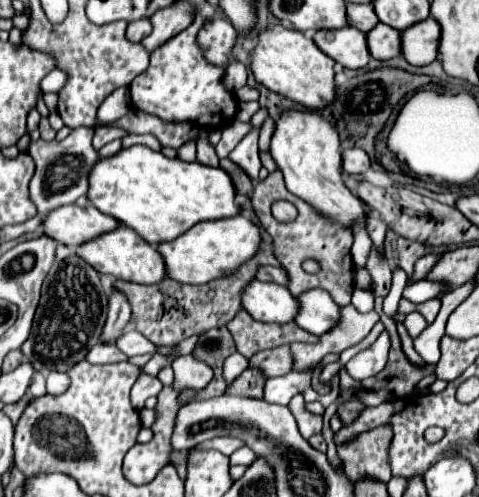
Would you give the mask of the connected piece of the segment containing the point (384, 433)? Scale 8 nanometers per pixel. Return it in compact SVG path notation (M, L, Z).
M380 425L376 429L370 429L368 435L360 433L354 439L340 443L336 447L338 457L344 459L344 467L348 475L356 481L356 477L370 475L376 479L390 481L392 469L390 469L390 443L392 443L392 427Z

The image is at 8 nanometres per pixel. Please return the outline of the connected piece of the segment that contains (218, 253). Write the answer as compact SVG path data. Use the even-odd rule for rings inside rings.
M230 217L230 219L216 219L216 221L202 221L200 225L194 225L184 233L184 237L178 237L176 241L166 241L158 245L158 251L162 253L168 269L168 277L180 283L208 283L220 277L228 277L236 273L240 265L250 261L260 251L260 231L258 227L242 217Z

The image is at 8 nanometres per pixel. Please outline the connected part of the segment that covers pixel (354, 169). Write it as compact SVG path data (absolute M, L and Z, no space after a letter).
M348 149L342 155L342 167L350 175L362 175L370 169L370 157L364 149Z

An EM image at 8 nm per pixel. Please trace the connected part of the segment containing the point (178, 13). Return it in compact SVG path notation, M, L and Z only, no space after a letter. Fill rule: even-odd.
M178 1L176 5L158 9L152 15L154 31L148 37L144 37L140 43L144 45L144 49L148 53L152 53L156 47L164 45L176 33L184 31L192 23L192 15L194 15L194 7L190 3L186 3L186 1Z

